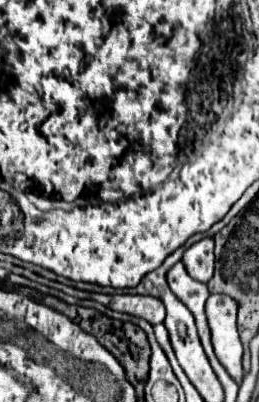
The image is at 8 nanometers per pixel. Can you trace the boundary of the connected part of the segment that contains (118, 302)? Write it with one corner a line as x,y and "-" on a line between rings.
116,294
116,296
112,296
108,306
116,312
126,312
126,314
144,318
150,324
160,324
160,322
164,322
164,316
166,316
164,304
158,298
152,298
152,296

